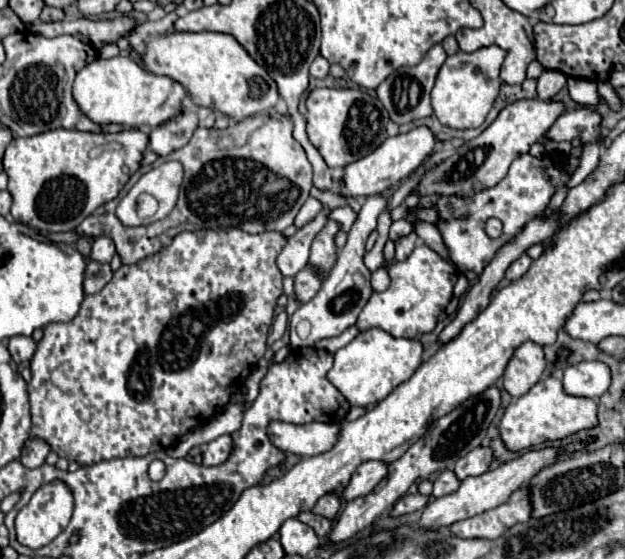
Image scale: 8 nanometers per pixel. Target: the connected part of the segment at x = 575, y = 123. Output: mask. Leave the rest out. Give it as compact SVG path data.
M578 108L572 112L564 112L556 118L556 122L550 126L550 130L544 134L544 140L562 142L572 140L580 136L582 142L600 142L602 140L602 128L600 128L600 116L598 112L590 108Z

